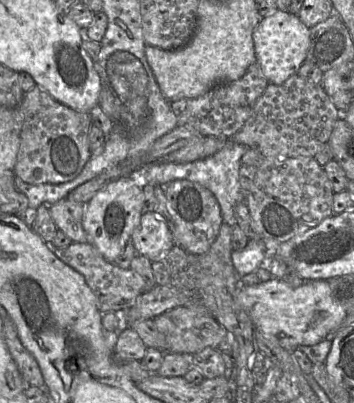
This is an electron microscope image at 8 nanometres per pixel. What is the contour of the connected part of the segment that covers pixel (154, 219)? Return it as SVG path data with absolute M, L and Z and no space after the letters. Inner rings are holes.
M155 211L141 215L140 224L133 231L130 240L137 253L147 257L151 262L163 259L175 245L167 223Z

